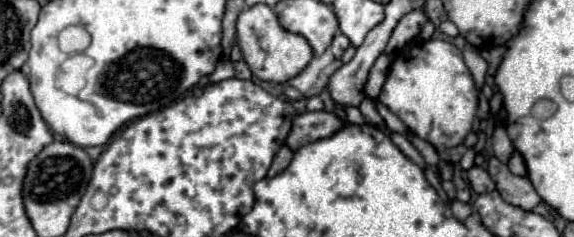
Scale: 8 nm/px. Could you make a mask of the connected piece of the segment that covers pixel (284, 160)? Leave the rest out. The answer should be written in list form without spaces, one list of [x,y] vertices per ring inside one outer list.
[[[281,146],[281,150],[277,152],[277,156],[275,156],[275,160],[273,160],[271,168],[269,168],[269,176],[277,176],[277,174],[281,174],[281,172],[289,166],[291,158],[293,158],[293,152],[289,150],[289,146]]]

